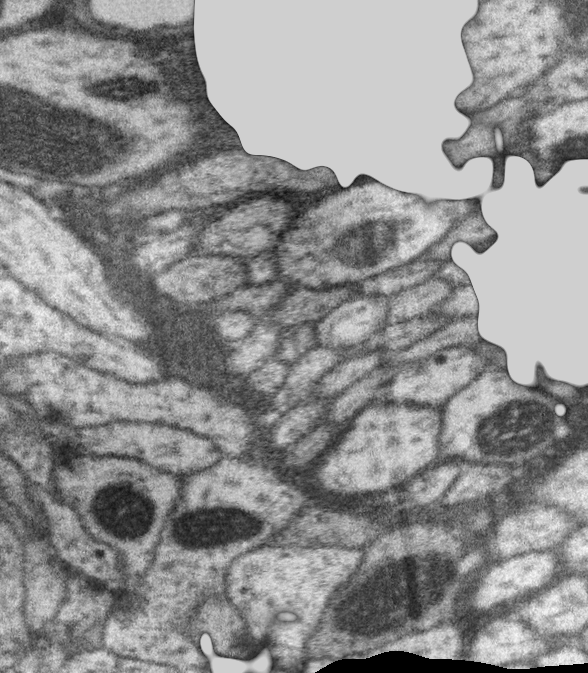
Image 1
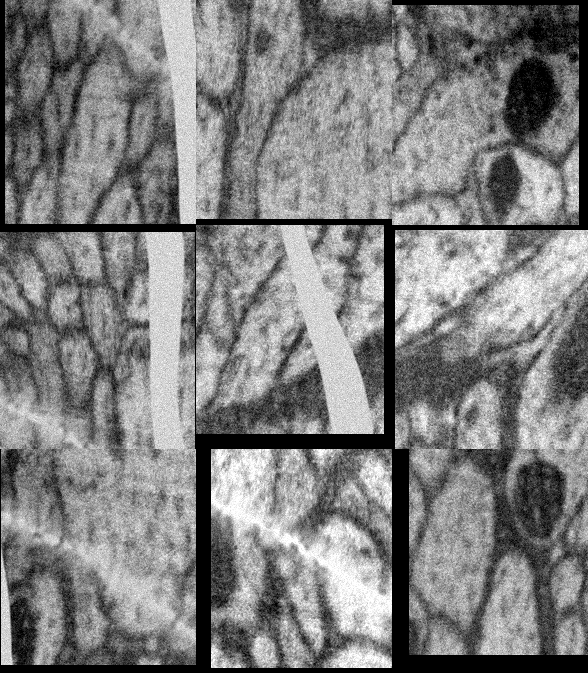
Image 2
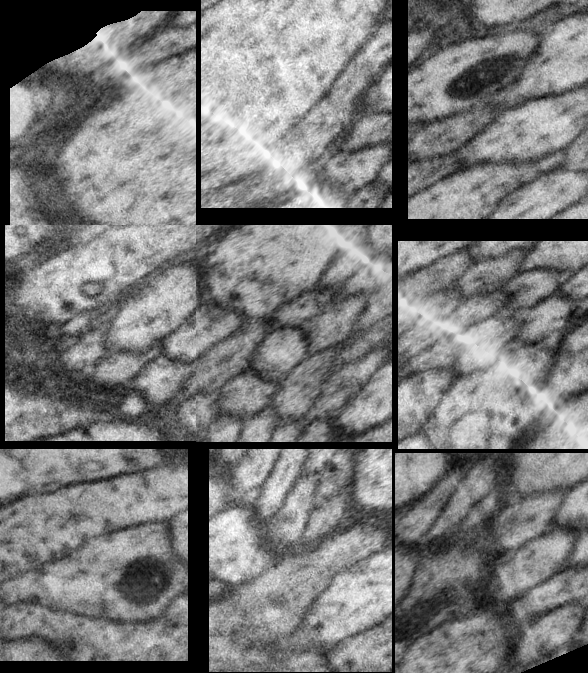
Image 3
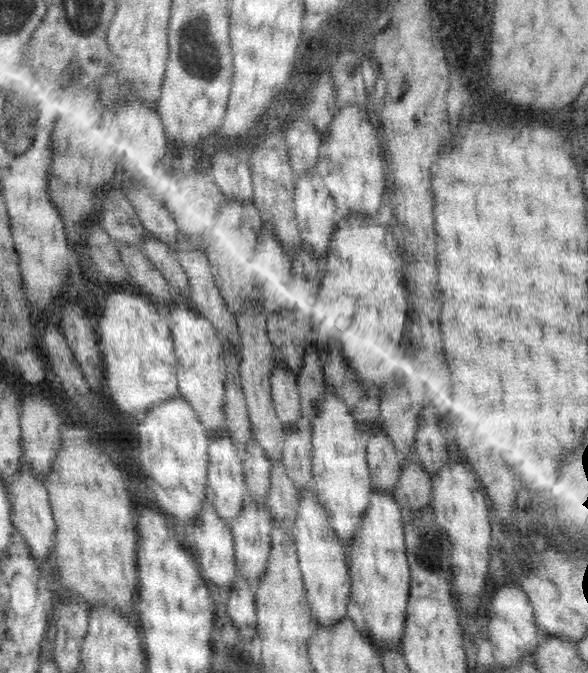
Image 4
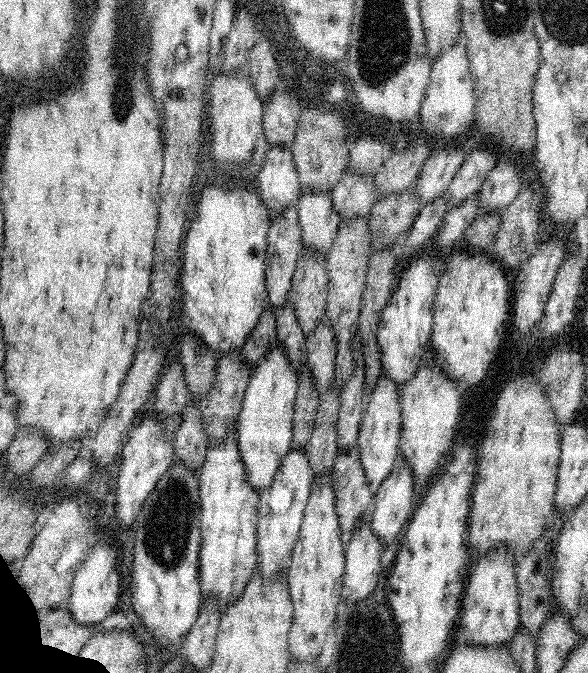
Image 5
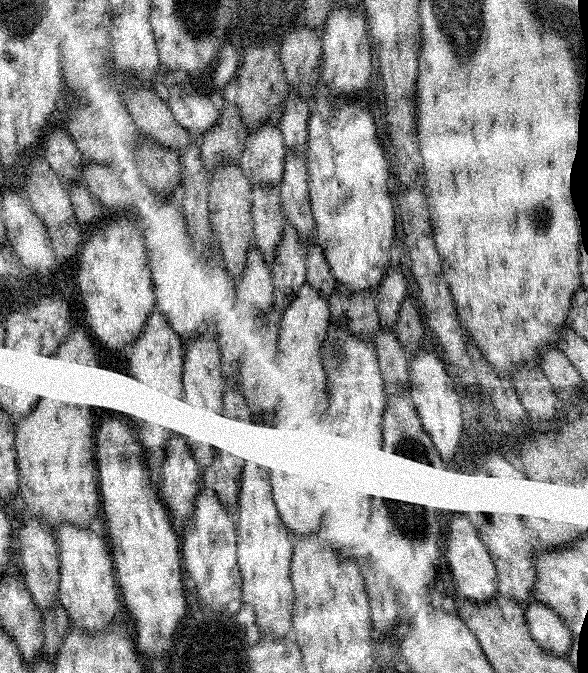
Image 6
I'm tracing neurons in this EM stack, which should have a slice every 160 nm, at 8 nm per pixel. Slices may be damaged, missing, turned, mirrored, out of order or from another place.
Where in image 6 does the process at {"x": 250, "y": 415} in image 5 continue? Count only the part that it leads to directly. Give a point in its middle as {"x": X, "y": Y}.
{"x": 303, "y": 325}

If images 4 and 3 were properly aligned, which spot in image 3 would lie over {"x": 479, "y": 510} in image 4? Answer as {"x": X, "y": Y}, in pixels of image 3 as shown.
{"x": 377, "y": 84}

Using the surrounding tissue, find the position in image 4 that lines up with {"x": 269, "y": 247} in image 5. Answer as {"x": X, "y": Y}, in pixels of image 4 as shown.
{"x": 311, "y": 242}

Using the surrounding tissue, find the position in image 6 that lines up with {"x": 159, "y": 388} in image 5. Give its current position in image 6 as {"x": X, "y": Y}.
{"x": 430, "y": 359}

